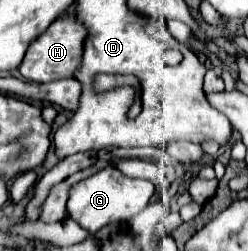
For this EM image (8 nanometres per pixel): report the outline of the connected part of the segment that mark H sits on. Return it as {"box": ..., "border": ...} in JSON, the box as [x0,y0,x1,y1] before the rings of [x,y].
{"box":[19,17,89,83],"border":[[[77,17],[57,19],[39,39],[35,39],[35,43],[31,43],[23,63],[19,67],[19,73],[25,79],[35,81],[35,83],[51,83],[57,79],[75,77],[75,71],[79,69],[79,63],[81,63],[87,33],[89,33],[87,27]]]}

